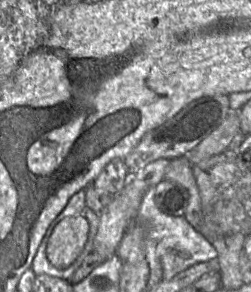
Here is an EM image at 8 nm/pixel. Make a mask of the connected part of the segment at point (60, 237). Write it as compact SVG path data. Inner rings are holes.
M83 214L63 218L49 237L47 259L58 269L68 268L81 254L88 234L89 223Z

